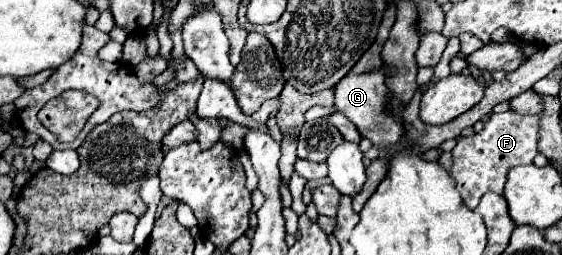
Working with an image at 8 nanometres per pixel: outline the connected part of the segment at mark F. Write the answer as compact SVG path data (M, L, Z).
M511 109L505 113L491 113L481 133L459 137L455 149L451 151L453 167L449 173L455 177L463 203L469 209L475 209L485 193L493 191L501 195L507 171L517 165L531 165L539 153L537 143L539 143L539 115L521 115Z

